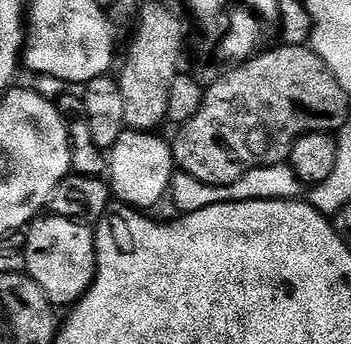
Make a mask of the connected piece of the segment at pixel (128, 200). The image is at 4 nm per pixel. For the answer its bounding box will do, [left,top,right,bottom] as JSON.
[107,130,175,209]

